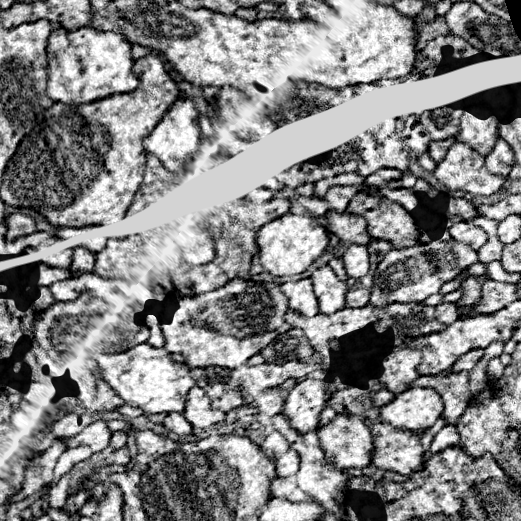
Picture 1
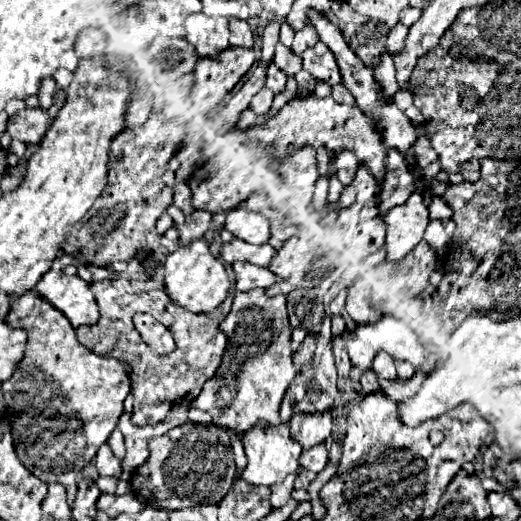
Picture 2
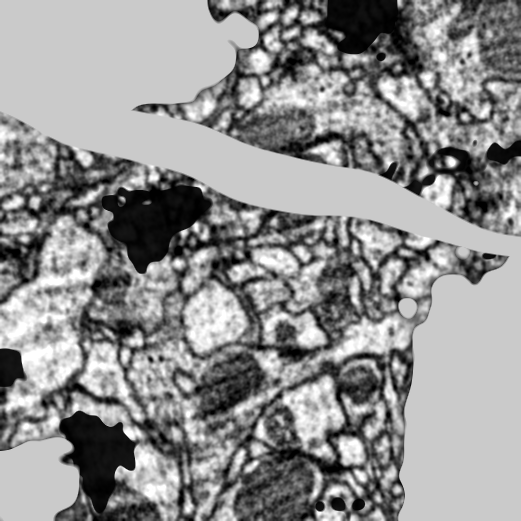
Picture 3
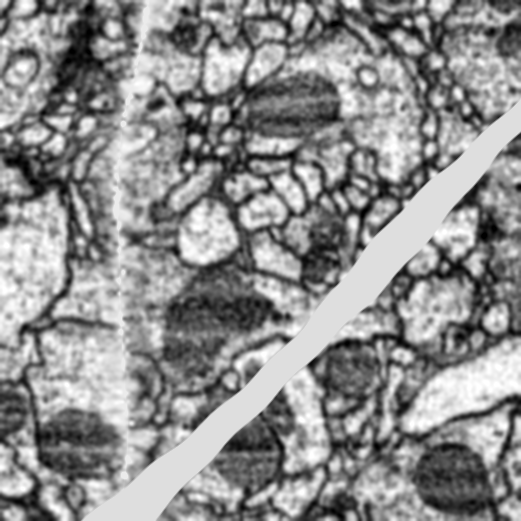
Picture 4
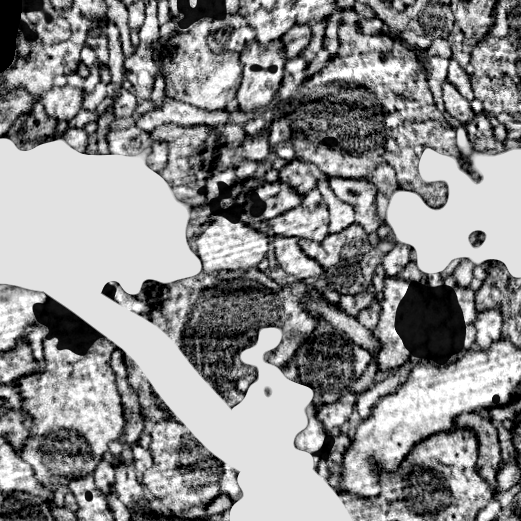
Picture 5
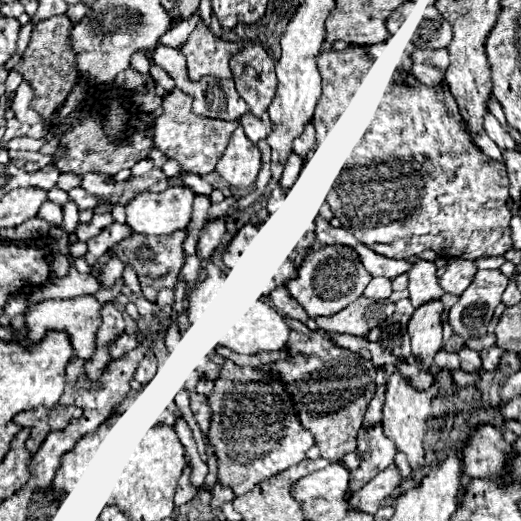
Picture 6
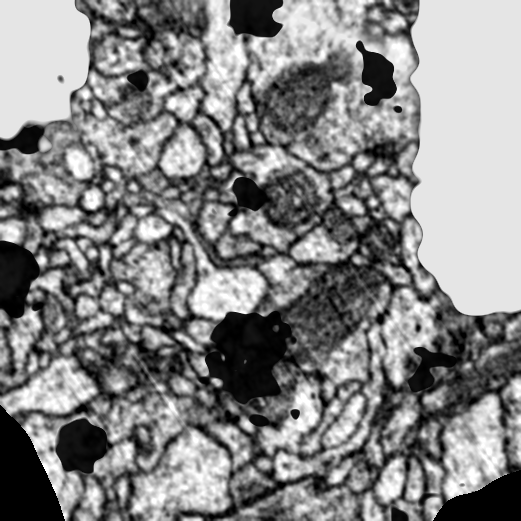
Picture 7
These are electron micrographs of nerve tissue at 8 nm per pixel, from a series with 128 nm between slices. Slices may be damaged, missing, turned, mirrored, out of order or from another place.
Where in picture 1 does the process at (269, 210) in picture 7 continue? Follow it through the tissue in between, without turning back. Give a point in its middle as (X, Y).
(300, 295)

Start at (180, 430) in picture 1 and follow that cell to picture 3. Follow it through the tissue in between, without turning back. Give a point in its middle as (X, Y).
(383, 452)

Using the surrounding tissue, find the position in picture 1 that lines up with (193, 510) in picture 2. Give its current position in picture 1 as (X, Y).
(45, 355)

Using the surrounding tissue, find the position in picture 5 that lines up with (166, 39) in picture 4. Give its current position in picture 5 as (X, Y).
(203, 35)

